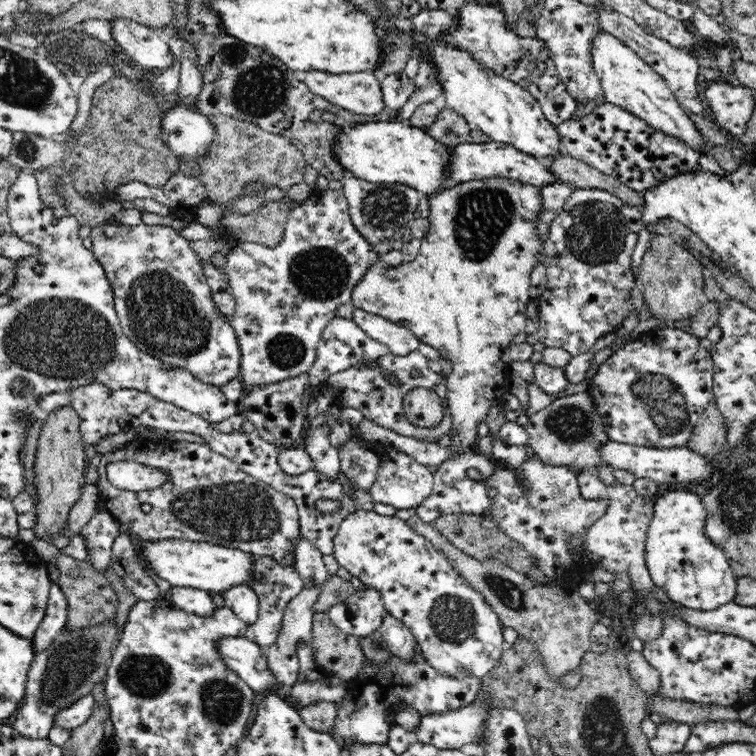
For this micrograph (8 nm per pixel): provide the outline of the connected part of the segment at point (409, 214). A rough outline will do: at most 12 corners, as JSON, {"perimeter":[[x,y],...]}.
{"perimeter":[[342,183],[349,215],[374,247],[408,227],[420,193],[405,184]]}

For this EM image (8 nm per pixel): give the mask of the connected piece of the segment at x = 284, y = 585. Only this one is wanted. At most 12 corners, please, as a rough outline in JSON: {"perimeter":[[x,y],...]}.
{"perimeter":[[254,555],[257,622],[245,638],[277,642],[290,600],[304,586],[291,562]]}

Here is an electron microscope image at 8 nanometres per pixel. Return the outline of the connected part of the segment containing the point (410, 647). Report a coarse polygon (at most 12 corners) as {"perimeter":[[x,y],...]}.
{"perimeter":[[387,613],[379,632],[391,654],[412,660],[417,643],[409,628]]}

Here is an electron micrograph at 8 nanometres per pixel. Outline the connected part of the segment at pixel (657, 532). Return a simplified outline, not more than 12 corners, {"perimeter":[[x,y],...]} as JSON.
{"perimeter":[[690,487],[655,497],[653,582],[686,610],[731,603],[737,576]]}

